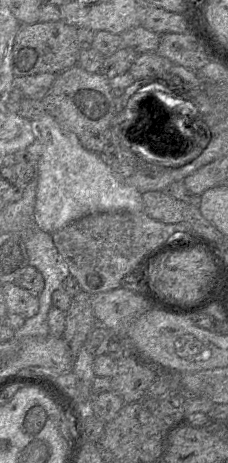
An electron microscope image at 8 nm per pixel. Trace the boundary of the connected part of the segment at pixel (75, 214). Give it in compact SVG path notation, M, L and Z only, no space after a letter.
M49 114L32 120L36 139L41 144L37 164L37 191L34 226L52 234L82 217L107 212L144 212L142 193L120 182L99 154L85 149L78 138L60 127Z

